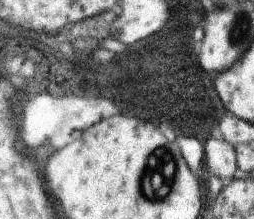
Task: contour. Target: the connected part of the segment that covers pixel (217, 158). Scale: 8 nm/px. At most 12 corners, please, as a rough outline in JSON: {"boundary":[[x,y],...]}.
{"boundary":[[214,135],[204,142],[211,176],[234,180],[234,148]]}

